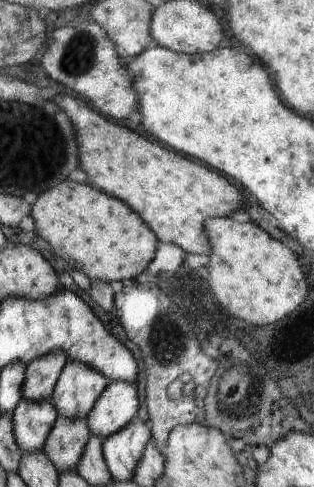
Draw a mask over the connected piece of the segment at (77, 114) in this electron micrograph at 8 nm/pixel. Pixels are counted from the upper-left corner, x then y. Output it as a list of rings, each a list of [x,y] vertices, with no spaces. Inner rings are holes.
[[[59,93],[53,100],[73,122],[73,134],[77,134],[77,146],[81,150],[79,168],[85,170],[89,186],[125,202],[143,218],[159,241],[176,244],[187,252],[209,254],[203,220],[211,216],[225,218],[239,208],[239,202],[243,200],[225,176],[105,120],[101,114],[89,110],[79,98]]]

